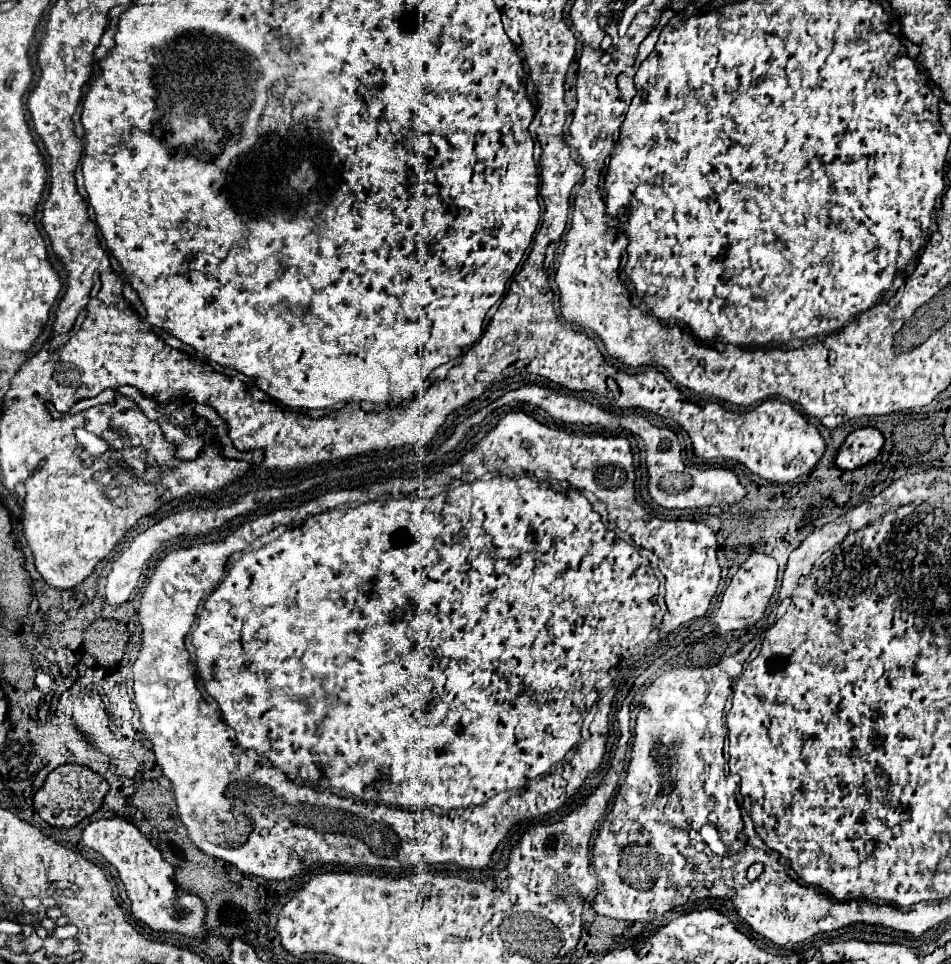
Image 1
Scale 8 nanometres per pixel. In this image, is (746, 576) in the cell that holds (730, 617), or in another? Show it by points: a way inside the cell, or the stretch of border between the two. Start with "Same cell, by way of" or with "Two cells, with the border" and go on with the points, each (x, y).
Same cell, by way of (732, 609), (741, 590)

